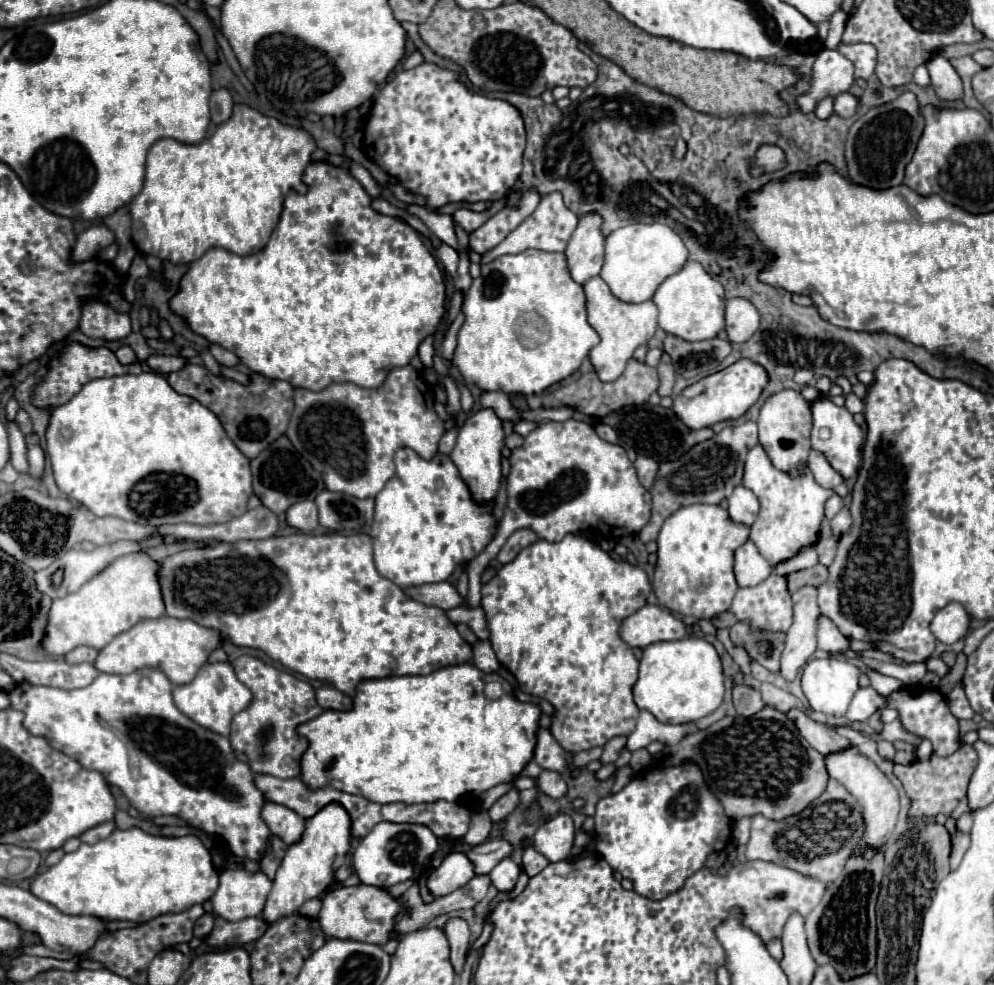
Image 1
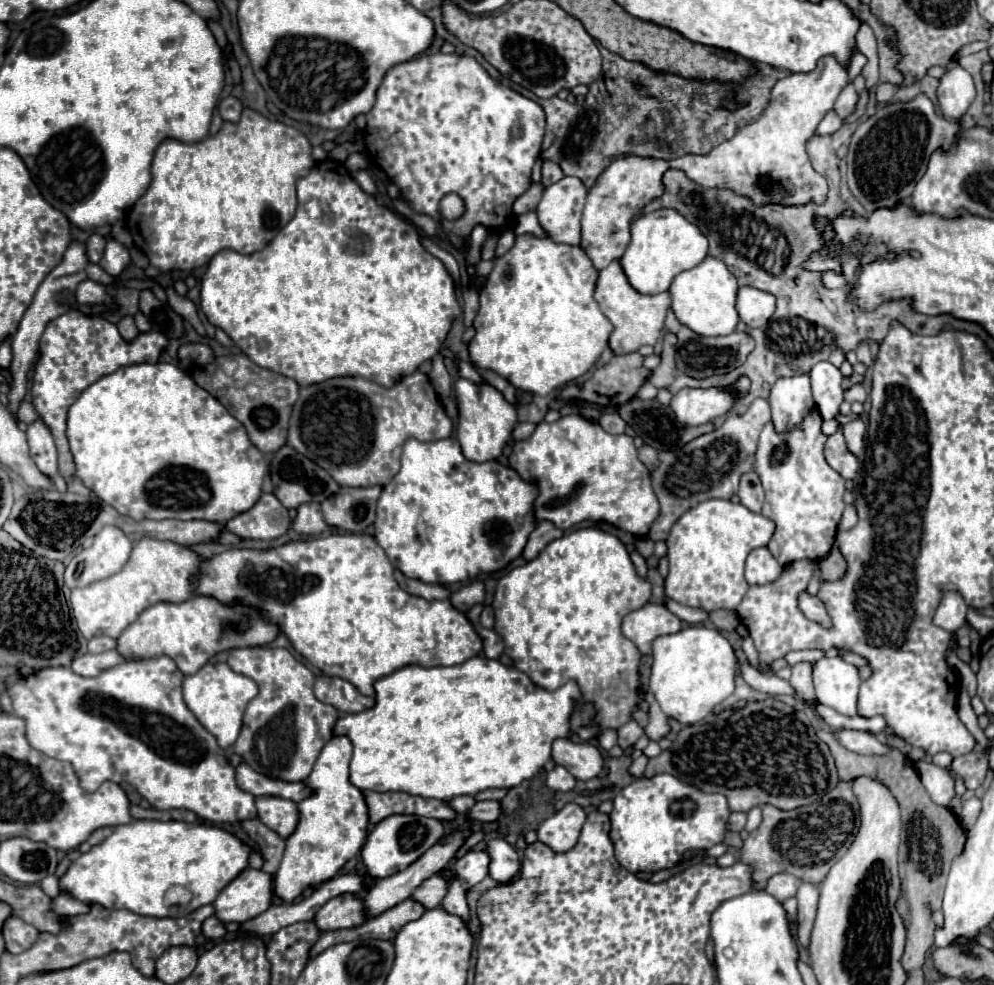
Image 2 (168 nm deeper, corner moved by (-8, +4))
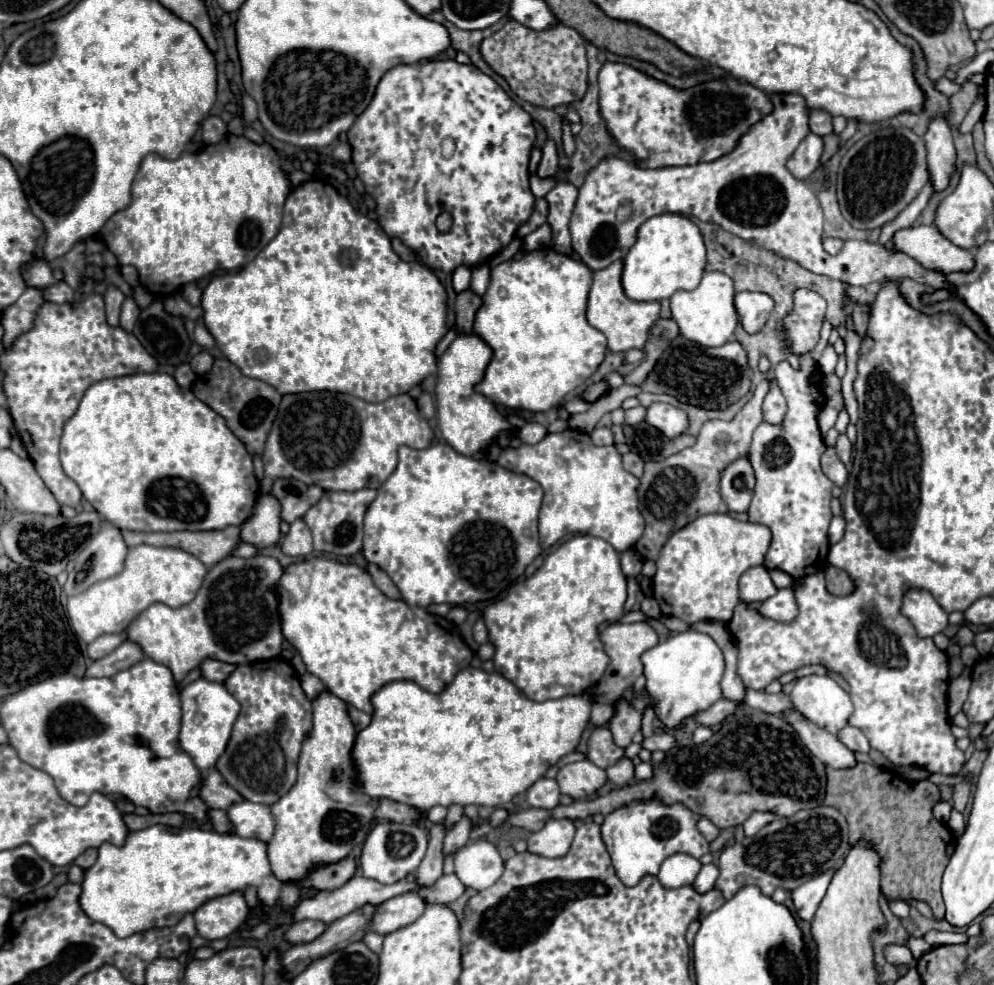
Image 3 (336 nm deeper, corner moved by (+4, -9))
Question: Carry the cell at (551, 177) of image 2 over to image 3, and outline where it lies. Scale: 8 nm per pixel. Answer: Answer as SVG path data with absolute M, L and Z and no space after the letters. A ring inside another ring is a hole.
M547 140L545 146L543 146L543 158L539 162L539 168L537 168L537 176L539 178L551 178L557 174L557 148L555 148L555 142L553 140Z

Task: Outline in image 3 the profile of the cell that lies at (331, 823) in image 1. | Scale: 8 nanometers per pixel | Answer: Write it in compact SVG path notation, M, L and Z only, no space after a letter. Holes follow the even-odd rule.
M321 694L313 702L313 730L309 738L303 742L303 750L299 756L299 778L295 786L271 806L275 818L275 836L267 844L269 862L277 880L301 880L309 868L317 868L317 864L333 864L333 860L343 860L353 852L355 846L363 844L365 836L373 824L373 812L377 808L377 800L373 802L369 796L355 792L351 788L355 780L355 764L351 760L351 748L355 742L355 728L351 718L347 716L347 704L333 694Z

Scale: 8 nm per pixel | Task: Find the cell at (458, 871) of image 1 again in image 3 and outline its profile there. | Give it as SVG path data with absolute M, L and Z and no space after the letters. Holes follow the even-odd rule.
M407 892L405 896L395 896L393 900L387 900L377 906L377 912L373 916L373 932L377 934L391 934L397 928L403 928L407 924L413 924L417 916L425 910L425 900L417 892Z

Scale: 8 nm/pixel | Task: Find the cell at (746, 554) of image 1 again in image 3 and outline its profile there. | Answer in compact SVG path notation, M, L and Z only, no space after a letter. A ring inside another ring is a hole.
M753 566L749 568L741 578L739 578L739 598L747 604L763 602L771 598L777 592L773 586L767 568L763 566Z

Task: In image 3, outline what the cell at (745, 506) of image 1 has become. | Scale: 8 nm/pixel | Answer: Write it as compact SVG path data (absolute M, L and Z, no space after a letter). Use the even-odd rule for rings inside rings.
M747 458L735 460L721 476L721 496L731 512L747 512L753 496L755 476Z

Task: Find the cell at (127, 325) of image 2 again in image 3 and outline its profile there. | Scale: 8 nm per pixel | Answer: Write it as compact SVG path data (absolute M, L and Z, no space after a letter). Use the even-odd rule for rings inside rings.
M115 286L107 288L107 292L105 292L105 310L107 310L107 322L111 326L119 326L119 312L121 312L123 300L125 300L125 296Z

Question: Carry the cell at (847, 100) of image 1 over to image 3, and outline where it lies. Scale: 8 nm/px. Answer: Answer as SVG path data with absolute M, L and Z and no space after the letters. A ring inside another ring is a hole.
M811 110L809 114L809 128L811 132L819 134L819 136L827 136L833 132L833 116L829 116L829 112L825 110Z

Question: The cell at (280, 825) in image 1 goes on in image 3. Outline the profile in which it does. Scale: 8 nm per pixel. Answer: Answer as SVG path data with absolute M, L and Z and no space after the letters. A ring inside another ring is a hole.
M245 800L245 802L233 804L227 810L227 814L237 836L265 840L265 842L273 838L273 814L269 806L253 804Z

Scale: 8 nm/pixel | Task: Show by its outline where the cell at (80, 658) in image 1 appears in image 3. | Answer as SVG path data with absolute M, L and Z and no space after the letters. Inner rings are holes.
M109 634L109 636L99 636L93 644L89 644L87 654L91 660L99 660L101 656L111 654L121 642L125 642L125 634Z

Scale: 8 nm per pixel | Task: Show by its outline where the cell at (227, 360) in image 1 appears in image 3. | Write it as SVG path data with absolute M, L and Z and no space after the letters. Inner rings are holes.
M199 322L199 324L197 324L197 328L195 328L195 342L197 342L199 346L207 348L207 350L215 346L215 340L213 340L213 336L207 332L207 328L203 326L203 322Z

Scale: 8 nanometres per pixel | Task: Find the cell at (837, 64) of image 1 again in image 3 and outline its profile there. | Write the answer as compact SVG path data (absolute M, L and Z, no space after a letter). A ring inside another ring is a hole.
M769 94L769 100L773 112L753 124L733 152L715 162L649 170L615 156L601 160L579 188L579 198L569 222L573 250L581 256L581 262L593 272L607 268L615 260L625 258L627 250L635 244L637 228L645 220L663 212L677 212L715 222L723 230L753 240L781 258L791 258L815 274L827 274L853 286L911 278L919 284L943 288L943 276L921 268L921 264L905 256L905 252L885 248L877 242L847 240L837 256L829 256L823 250L823 210L819 198L807 182L797 180L787 168L787 160L809 134L809 108L805 108L805 98L797 94Z

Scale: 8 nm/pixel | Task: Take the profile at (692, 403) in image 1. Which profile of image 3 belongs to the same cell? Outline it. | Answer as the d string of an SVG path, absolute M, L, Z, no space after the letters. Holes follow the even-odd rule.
M651 404L647 408L647 418L645 420L651 426L659 428L669 438L677 438L677 436L685 434L687 428L689 428L687 412L683 412L677 406L671 406L671 404Z

